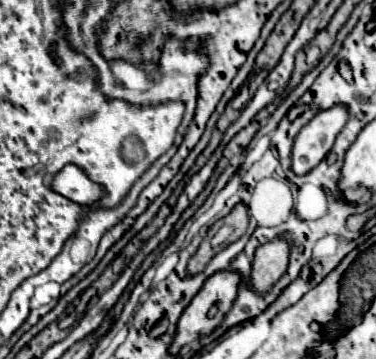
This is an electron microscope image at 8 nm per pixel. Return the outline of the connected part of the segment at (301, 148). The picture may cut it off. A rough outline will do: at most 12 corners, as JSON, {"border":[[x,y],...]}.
{"border":[[338,105],[318,111],[294,139],[292,171],[306,175],[346,125]]}

